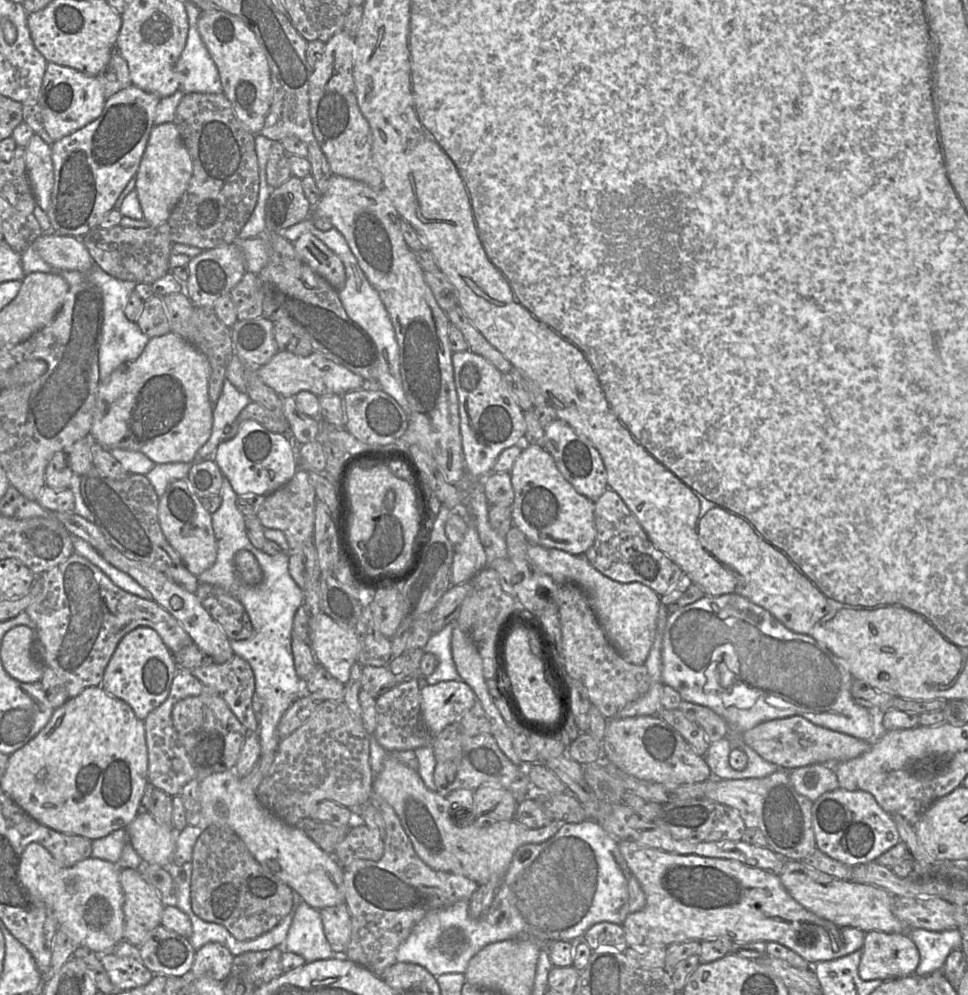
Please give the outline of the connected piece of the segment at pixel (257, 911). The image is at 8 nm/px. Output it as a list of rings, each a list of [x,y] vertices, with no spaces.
[[[229,827],[205,828],[195,842],[190,862],[193,869],[188,886],[193,889],[194,913],[206,922],[224,926],[239,941],[268,932],[291,911],[292,888],[264,869]]]

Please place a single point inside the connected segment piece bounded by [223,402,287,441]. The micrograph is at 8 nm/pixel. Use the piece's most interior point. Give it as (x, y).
(254, 411)

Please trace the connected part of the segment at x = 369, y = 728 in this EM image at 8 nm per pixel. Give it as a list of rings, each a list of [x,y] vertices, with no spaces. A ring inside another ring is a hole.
[[[364,666],[359,693],[360,720],[369,735],[376,728],[376,698],[397,685],[387,667]]]

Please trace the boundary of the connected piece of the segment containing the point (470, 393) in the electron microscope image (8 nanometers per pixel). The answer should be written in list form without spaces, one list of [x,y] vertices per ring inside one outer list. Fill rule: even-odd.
[[[470,350],[454,352],[452,364],[465,467],[472,478],[484,479],[492,472],[503,450],[524,441],[524,412],[505,382],[503,373],[484,357]]]

